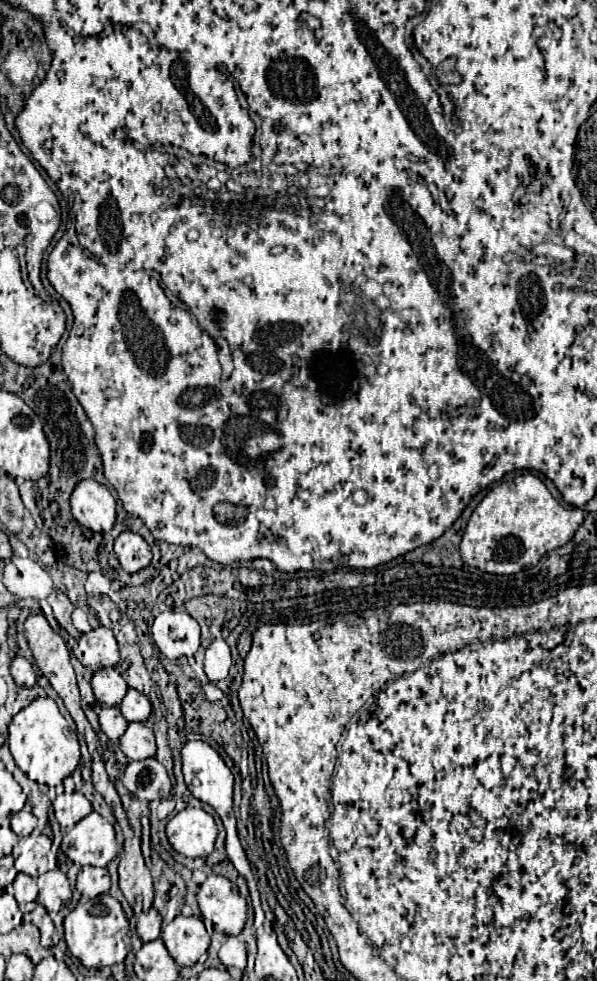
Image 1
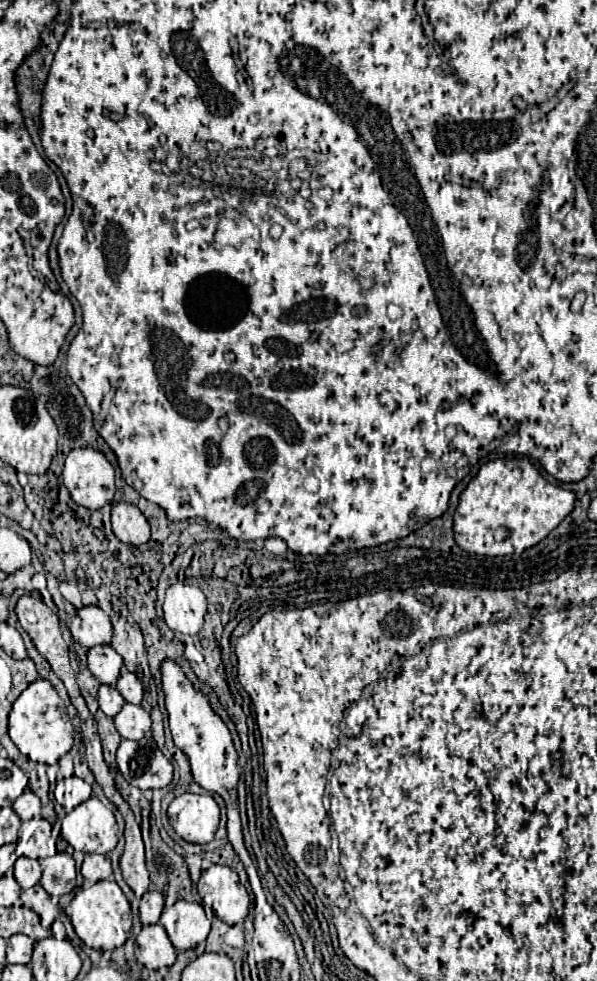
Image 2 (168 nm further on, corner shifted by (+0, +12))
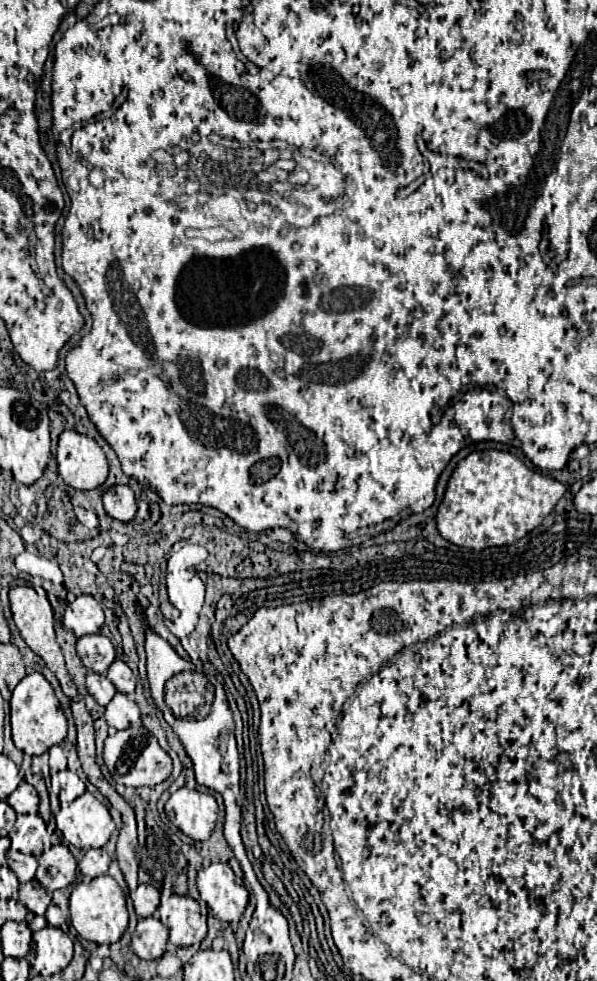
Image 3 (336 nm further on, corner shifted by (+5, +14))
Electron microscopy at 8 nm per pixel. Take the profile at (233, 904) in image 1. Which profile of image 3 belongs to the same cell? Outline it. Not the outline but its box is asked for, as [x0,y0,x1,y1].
[198,862,248,924]

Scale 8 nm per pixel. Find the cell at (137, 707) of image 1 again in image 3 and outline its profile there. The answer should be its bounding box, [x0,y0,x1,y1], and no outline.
[106,660,136,694]

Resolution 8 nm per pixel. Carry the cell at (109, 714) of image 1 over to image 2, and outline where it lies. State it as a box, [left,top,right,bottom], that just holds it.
[99,684,125,716]

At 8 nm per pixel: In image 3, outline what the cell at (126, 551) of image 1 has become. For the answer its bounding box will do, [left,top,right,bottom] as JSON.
[104,486,136,522]

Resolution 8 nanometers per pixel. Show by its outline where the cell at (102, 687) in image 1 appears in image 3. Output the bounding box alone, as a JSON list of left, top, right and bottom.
[76,634,116,674]

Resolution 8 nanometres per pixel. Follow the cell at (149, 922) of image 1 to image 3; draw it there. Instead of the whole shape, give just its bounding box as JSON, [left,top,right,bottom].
[132,884,160,918]

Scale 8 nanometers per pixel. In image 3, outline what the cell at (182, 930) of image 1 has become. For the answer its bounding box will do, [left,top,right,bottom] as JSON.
[158,894,207,948]

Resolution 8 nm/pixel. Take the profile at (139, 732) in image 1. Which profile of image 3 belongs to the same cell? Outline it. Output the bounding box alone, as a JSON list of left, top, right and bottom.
[104,692,140,730]

